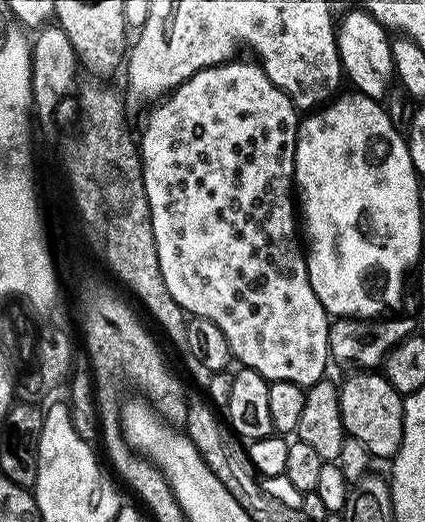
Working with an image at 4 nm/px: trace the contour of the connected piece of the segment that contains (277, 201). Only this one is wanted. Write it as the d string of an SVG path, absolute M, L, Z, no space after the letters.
M253 60L237 61L195 72L150 109L154 110L145 122L145 131L139 134L141 175L151 208L159 272L163 272L167 292L175 296L175 304L182 306L186 315L214 322L244 369L259 372L270 382L287 380L308 388L326 377L325 365L331 362L331 316L311 288L295 213L293 161L299 111L271 84L261 65Z

